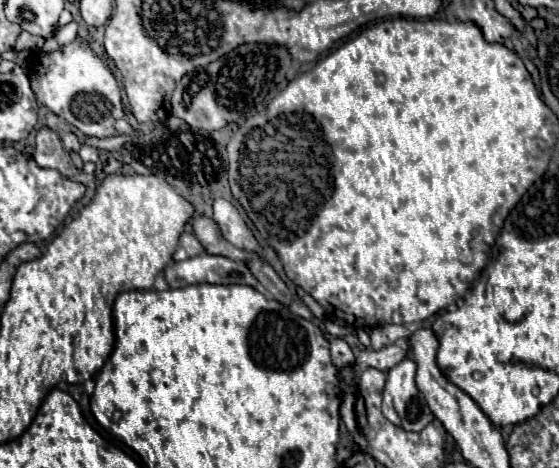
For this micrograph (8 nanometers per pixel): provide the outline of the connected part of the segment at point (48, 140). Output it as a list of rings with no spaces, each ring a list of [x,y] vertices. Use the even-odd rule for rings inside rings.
[[[42,127],[36,133],[36,147],[34,147],[34,155],[36,163],[44,169],[56,169],[60,171],[64,177],[74,177],[78,171],[68,155],[68,151],[64,151],[60,137],[56,131]]]

